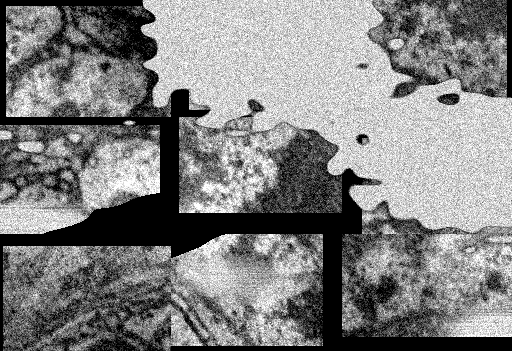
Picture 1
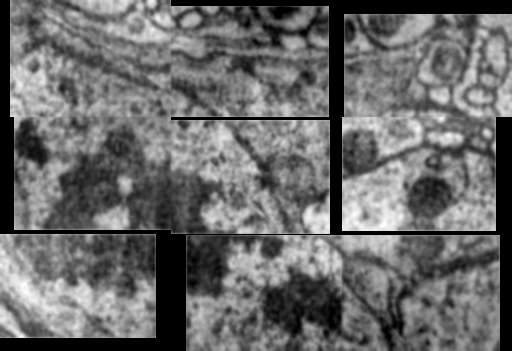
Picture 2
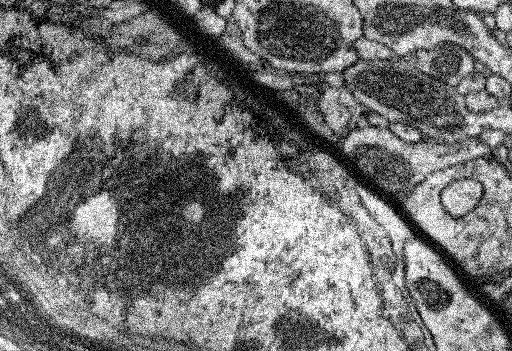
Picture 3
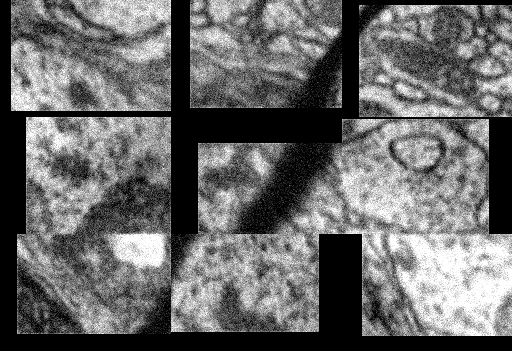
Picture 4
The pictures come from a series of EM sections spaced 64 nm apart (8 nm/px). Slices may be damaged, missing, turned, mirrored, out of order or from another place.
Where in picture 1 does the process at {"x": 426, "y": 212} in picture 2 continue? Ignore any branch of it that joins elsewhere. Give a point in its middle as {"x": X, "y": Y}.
{"x": 87, "y": 96}

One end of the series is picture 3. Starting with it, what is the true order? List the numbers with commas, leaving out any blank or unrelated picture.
3, 4, 1, 2

